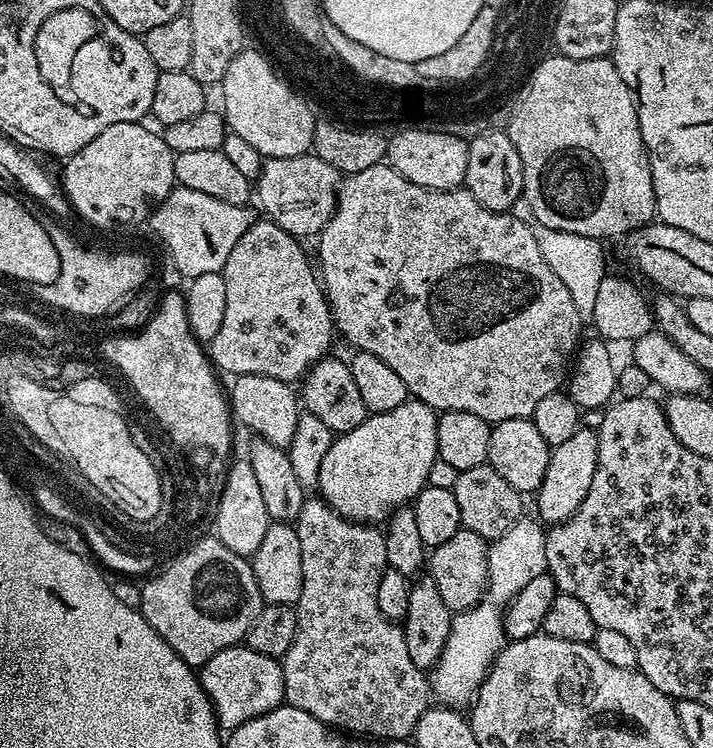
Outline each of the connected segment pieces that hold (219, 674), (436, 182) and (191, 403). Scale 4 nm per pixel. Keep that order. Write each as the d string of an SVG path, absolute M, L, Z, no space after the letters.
M247 646L218 650L218 654L199 665L198 677L216 714L216 723L224 730L242 726L285 703L283 663Z
M411 126L405 132L388 140L387 163L392 165L402 178L410 178L410 182L418 182L418 186L426 186L434 190L450 190L459 188L466 178L466 158L468 157L468 140L455 131L435 132L427 126Z
M177 290L161 298L156 313L145 322L141 332L106 341L102 352L116 362L118 371L132 378L133 384L163 417L177 440L187 441L187 444L208 444L216 456L226 456L224 448L231 452L234 448L230 400L216 381L217 373L205 349L203 352L200 348L203 348L201 341L190 330L186 318L183 291Z

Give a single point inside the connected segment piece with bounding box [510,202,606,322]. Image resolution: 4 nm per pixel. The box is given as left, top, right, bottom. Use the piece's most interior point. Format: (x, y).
(578, 260)

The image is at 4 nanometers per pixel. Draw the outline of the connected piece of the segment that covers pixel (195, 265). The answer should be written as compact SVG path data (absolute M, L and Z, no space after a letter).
M177 186L153 208L150 225L153 234L164 243L173 266L184 278L223 273L226 258L230 258L230 250L234 250L234 242L238 242L258 219L257 213L250 209L248 204L222 202L222 198L210 198L210 194Z

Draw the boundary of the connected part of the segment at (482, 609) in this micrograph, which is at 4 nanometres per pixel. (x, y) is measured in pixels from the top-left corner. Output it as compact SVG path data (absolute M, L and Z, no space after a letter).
M539 519L517 520L506 534L488 545L488 590L484 599L473 608L453 615L446 644L435 668L430 672L430 692L441 705L467 705L476 695L484 675L496 660L496 655L506 643L504 635L504 609L516 597L518 590L530 582L530 578L545 575L546 532Z

